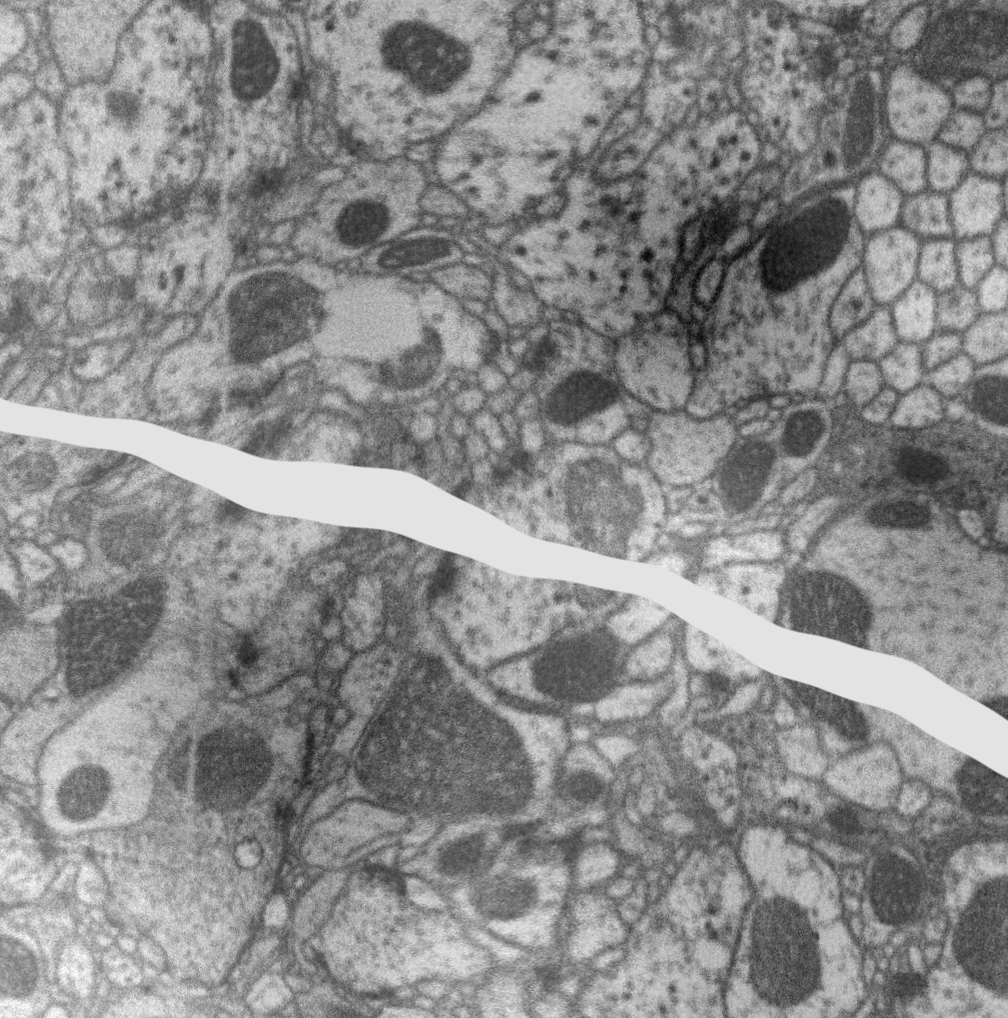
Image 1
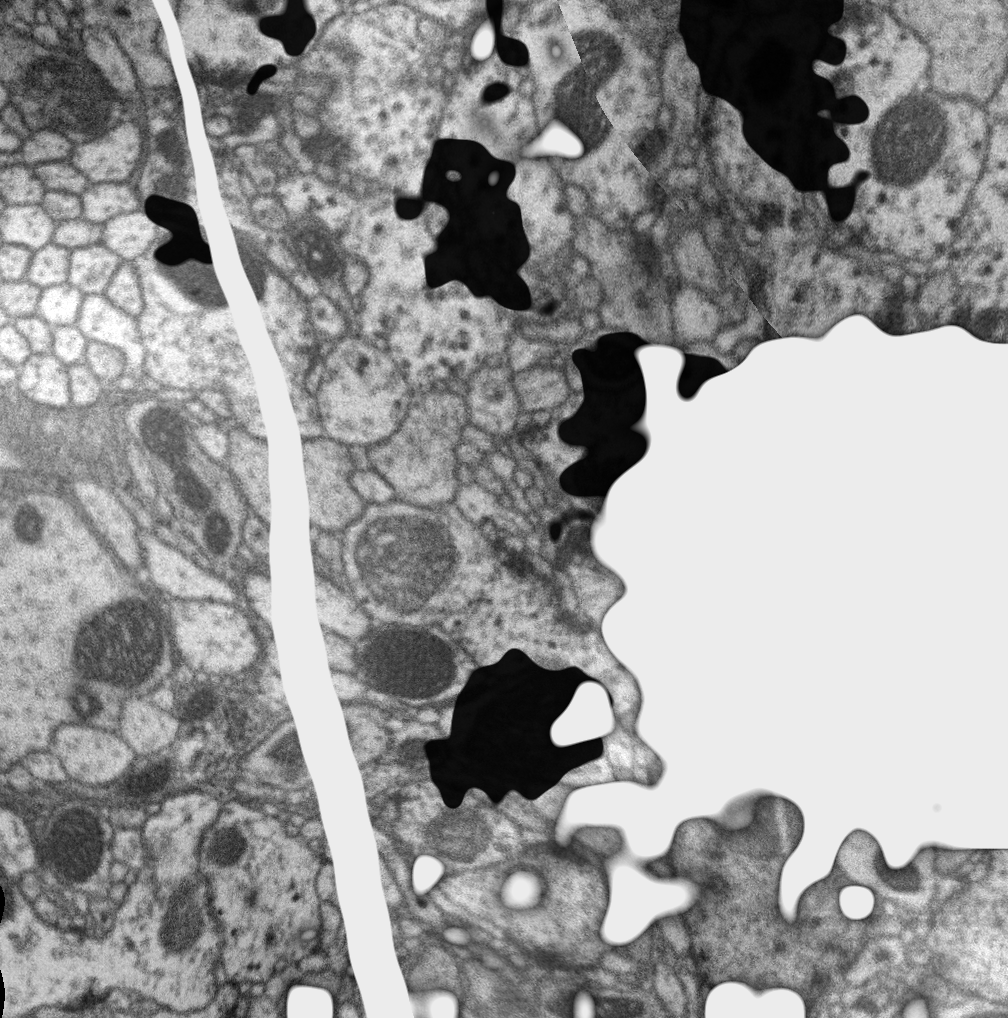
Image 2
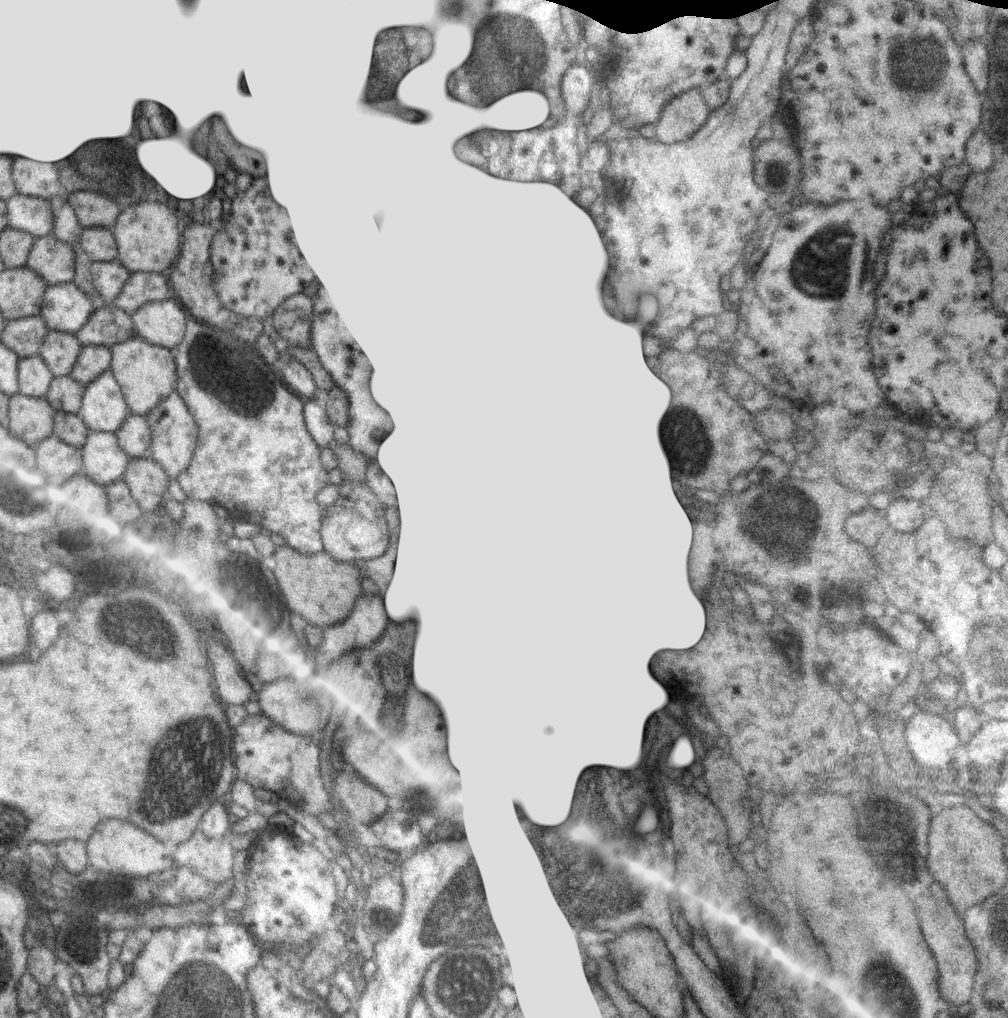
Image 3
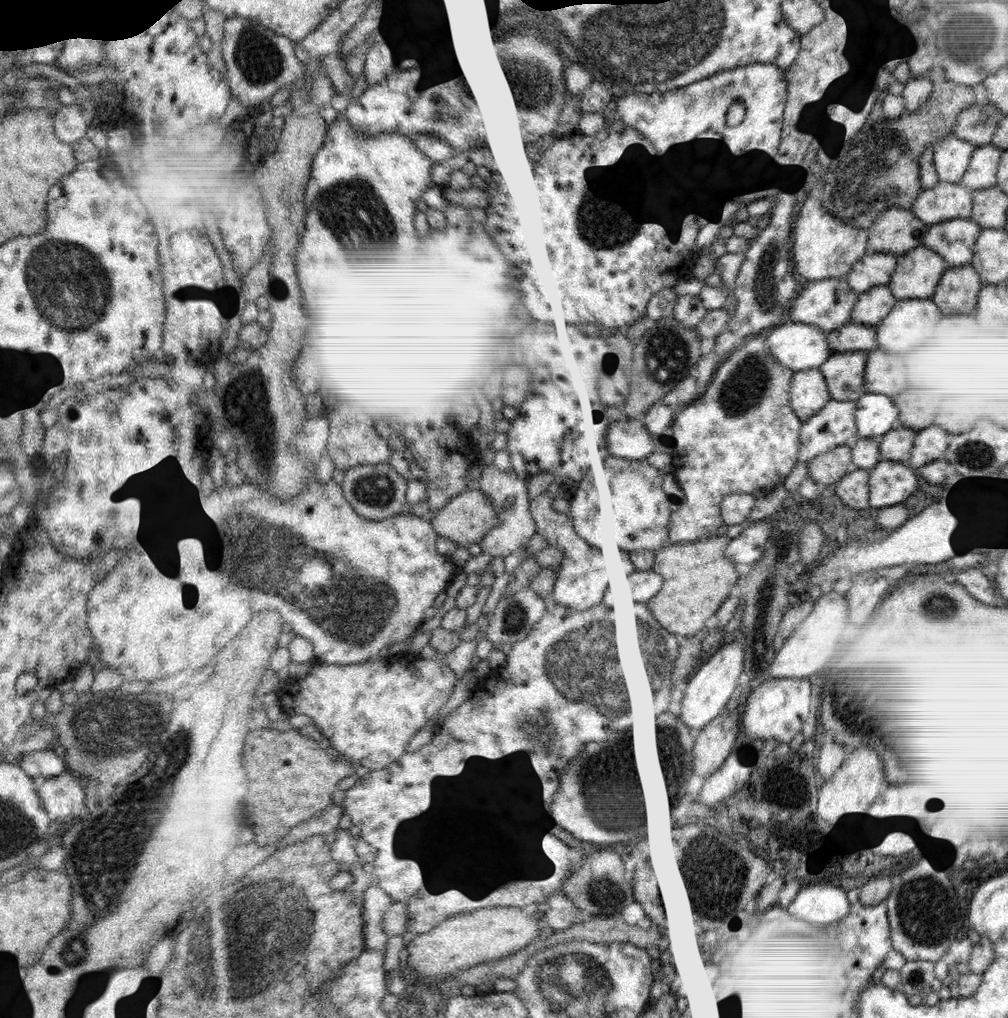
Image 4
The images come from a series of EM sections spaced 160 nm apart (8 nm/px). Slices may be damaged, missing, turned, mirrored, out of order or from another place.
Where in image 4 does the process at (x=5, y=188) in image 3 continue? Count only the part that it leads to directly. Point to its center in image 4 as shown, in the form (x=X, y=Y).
(x=981, y=172)

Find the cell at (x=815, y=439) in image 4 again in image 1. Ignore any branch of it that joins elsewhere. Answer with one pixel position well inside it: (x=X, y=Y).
(x=871, y=341)

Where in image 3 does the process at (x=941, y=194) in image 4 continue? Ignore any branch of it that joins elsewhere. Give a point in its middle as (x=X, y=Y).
(x=32, y=216)

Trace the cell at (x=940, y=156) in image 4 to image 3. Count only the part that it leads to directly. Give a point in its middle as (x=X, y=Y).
(x=35, y=174)

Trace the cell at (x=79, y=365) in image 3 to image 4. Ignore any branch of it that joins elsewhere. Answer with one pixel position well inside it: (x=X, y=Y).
(x=886, y=374)

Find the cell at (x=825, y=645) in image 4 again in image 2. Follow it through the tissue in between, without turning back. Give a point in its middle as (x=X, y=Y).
(x=171, y=571)

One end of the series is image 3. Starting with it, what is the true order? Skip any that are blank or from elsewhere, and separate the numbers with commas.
3, 1, 2, 4

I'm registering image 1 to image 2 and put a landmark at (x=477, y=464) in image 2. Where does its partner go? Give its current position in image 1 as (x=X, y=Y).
(x=535, y=372)

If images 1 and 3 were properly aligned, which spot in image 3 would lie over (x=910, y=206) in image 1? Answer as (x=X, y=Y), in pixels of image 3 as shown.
(x=135, y=325)

